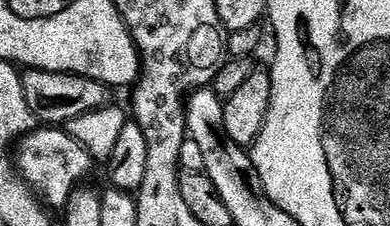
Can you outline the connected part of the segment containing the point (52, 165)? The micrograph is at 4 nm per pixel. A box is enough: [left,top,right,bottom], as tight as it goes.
[16,126,96,209]

